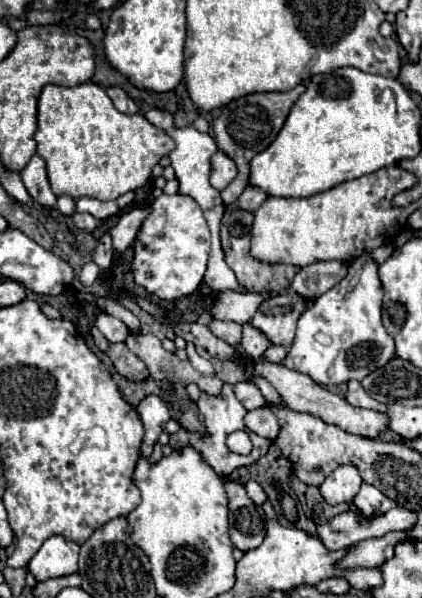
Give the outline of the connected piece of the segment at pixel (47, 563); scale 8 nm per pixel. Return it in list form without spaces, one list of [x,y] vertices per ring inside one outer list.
[[[54,535],[46,539],[38,553],[30,559],[28,569],[34,573],[36,581],[72,575],[78,571],[78,551],[80,547],[74,541]]]

